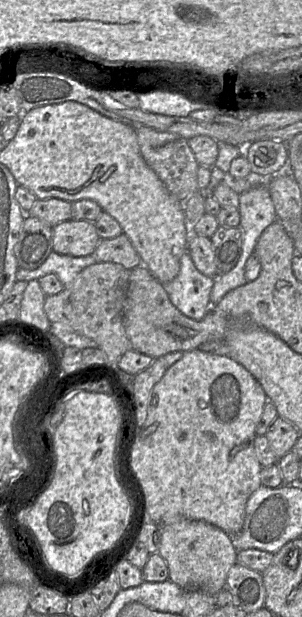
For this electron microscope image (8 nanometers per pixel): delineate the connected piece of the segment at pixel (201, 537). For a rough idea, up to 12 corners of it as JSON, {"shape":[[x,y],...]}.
{"shape":[[204,521],[161,525],[158,554],[184,591],[218,594],[233,537]]}

